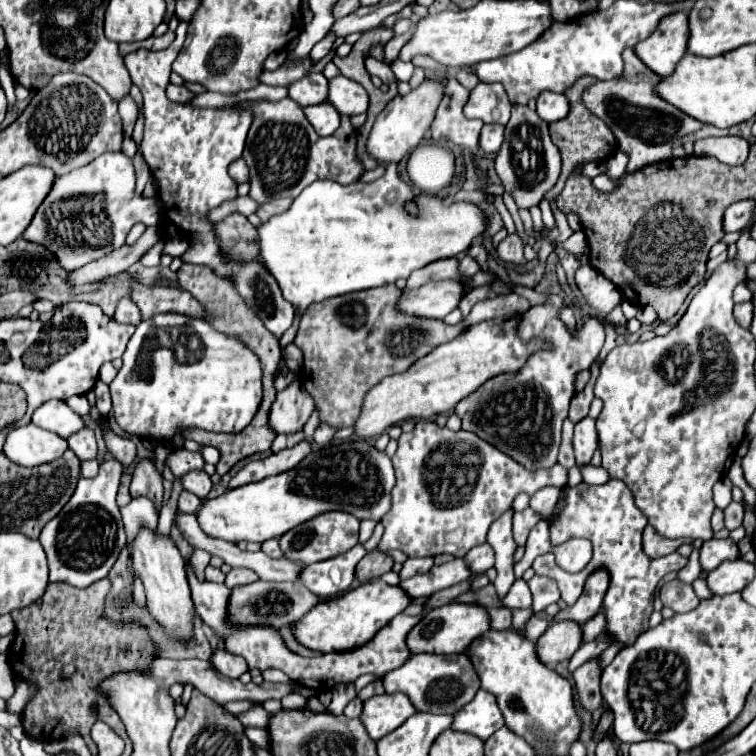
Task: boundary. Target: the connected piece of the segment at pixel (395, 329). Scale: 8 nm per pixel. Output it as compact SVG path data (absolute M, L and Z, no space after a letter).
M383 285L363 293L331 297L305 309L295 337L295 345L305 357L299 381L315 399L323 423L335 427L355 425L367 391L383 377L403 373L417 359L431 353L435 345L451 341L467 329L467 325L495 317L501 309L493 307L491 301L481 301L459 325L445 325L443 321L403 317L403 313L395 313L395 299L399 299L399 293L401 291L395 285Z

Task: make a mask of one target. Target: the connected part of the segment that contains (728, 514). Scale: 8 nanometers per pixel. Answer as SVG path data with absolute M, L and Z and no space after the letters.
M731 501L729 507L725 509L725 527L727 527L729 531L733 531L733 529L737 529L741 523L743 523L743 505Z

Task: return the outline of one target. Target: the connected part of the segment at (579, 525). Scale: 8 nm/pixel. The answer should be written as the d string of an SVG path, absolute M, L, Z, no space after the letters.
M611 479L605 485L587 485L581 483L577 487L567 489L567 505L561 511L555 525L551 525L551 543L561 545L573 537L585 537L595 547L595 557L587 565L587 569L579 571L577 575L571 575L563 571L555 563L555 555L547 553L539 557L533 563L533 569L537 575L553 577L559 583L561 599L567 605L573 605L579 595L583 593L583 585L591 573L597 569L609 571L609 588L604 598L605 621L607 621L607 633L613 637L613 641L623 643L623 647L629 647L637 641L641 633L649 629L649 617L653 613L653 595L657 591L657 585L663 577L669 573L677 573L687 565L687 557L681 557L679 553L667 555L663 559L649 559L643 553L641 535L647 525L647 517L635 507L635 499L631 489L619 481Z

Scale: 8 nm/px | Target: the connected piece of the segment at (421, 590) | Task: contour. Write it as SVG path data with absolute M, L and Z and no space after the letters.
M459 557L459 559L453 559L443 565L433 565L433 569L429 573L405 579L399 583L399 587L409 597L423 597L423 595L433 595L451 585L457 585L457 583L465 581L469 575L471 575L469 565L465 563L465 559Z

